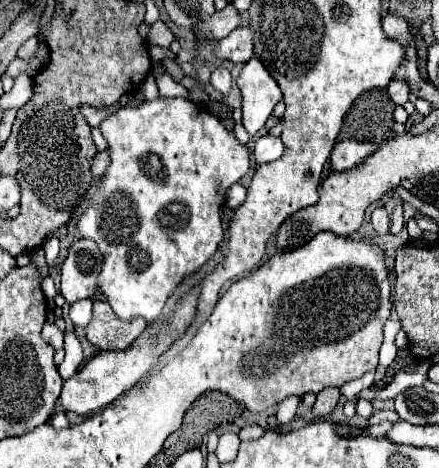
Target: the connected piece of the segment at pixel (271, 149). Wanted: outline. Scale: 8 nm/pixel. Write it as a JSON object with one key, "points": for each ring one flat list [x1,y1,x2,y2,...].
{"points":[[263,135,255,141,255,161,257,165,263,165,263,163,271,163,271,161,277,161,281,155,283,155,283,143,279,137,273,137,273,135]]}

